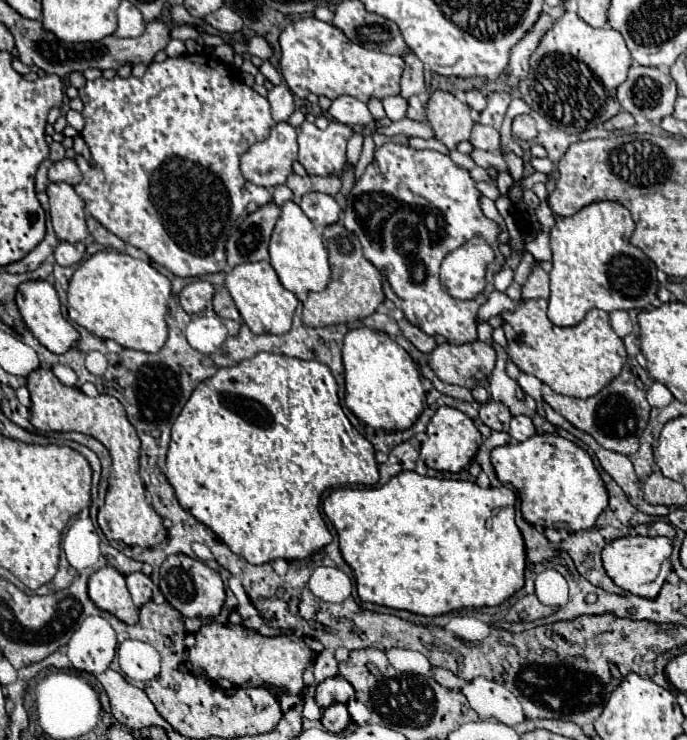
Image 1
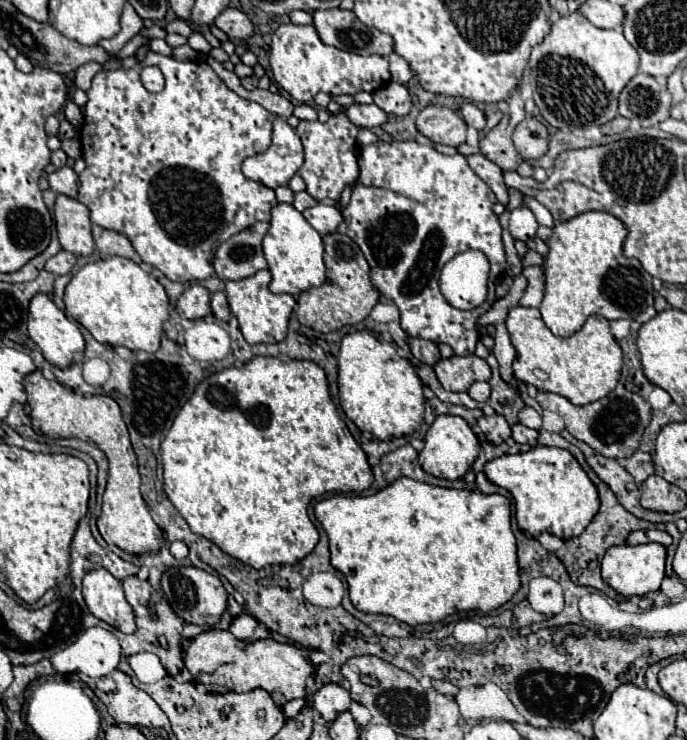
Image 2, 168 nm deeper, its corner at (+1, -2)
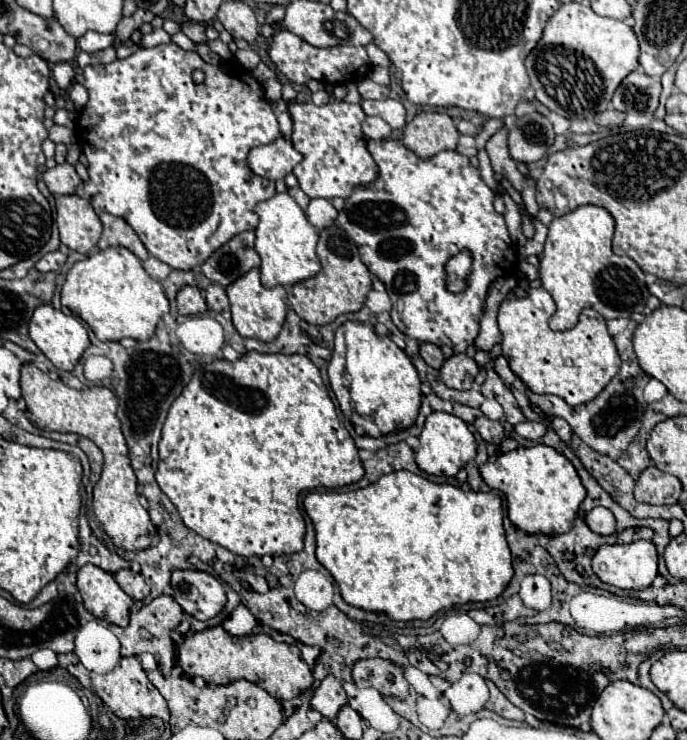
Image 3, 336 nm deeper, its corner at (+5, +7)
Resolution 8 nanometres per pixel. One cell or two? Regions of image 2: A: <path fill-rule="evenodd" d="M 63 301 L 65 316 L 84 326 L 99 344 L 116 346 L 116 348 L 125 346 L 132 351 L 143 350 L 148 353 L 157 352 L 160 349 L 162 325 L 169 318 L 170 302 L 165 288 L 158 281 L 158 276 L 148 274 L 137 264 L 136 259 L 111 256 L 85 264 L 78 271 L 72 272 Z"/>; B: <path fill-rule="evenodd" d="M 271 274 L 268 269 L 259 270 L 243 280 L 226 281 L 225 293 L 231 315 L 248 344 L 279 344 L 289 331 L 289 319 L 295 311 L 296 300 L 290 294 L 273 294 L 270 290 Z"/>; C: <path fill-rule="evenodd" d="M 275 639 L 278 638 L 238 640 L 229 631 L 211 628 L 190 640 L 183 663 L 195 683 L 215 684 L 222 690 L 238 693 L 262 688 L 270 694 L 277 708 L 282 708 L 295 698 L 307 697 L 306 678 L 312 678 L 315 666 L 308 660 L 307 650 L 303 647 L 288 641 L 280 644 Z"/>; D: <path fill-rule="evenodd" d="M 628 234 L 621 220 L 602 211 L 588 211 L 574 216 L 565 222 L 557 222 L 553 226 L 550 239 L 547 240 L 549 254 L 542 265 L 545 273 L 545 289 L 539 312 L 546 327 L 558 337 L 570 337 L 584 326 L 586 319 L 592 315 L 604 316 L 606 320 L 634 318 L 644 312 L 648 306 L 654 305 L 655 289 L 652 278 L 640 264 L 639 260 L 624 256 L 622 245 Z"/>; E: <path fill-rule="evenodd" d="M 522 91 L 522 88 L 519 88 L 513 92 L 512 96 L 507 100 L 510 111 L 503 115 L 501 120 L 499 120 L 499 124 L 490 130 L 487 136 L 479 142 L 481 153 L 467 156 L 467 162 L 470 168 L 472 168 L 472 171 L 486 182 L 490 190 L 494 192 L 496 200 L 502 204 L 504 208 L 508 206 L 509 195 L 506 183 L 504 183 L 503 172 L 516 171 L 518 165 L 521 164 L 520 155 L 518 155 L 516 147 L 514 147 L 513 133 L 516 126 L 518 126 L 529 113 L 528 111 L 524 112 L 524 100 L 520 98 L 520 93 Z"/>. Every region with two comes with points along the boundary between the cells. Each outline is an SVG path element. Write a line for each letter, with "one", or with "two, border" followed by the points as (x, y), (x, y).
A: one
B: one
C: one
D: one
E: two, border (480, 153), (493, 161), (503, 171)

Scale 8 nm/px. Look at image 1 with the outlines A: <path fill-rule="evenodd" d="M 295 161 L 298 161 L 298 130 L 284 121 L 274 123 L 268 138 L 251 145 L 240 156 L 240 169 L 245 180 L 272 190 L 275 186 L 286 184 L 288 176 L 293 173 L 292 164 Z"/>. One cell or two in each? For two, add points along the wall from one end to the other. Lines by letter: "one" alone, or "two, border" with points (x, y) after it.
A: one

